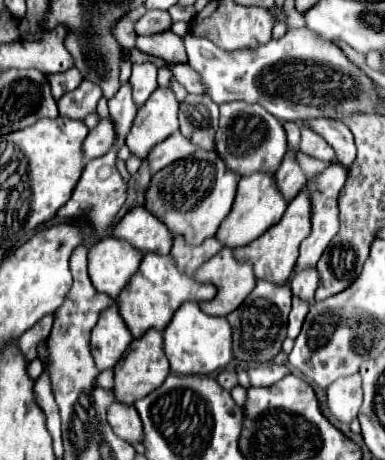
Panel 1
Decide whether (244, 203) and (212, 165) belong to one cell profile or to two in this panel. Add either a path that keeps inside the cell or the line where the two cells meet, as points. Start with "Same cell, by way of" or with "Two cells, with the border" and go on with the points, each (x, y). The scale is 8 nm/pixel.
Two cells, with the border (215, 237), (221, 222), (231, 213), (238, 183), (242, 177)

